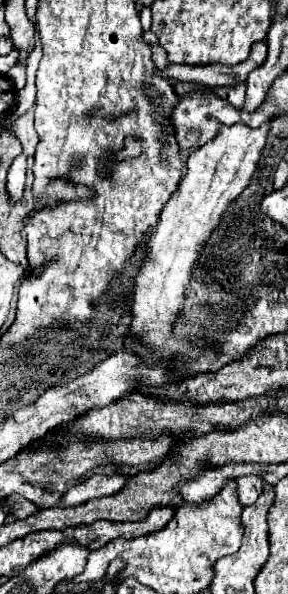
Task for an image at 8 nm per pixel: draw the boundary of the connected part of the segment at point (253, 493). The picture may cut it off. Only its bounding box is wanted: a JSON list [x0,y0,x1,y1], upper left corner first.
[236,474,264,506]

